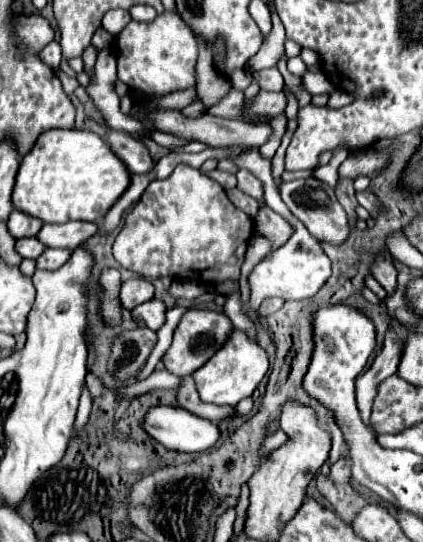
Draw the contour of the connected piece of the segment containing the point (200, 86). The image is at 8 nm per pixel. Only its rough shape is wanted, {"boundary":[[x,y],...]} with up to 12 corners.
{"boundary":[[198,42],[196,90],[206,108],[220,102],[228,82],[212,68],[212,54]]}

